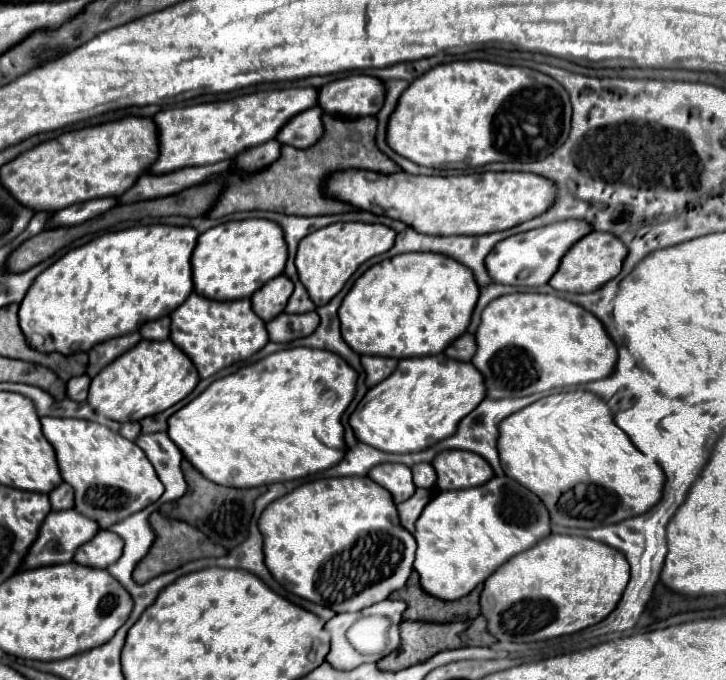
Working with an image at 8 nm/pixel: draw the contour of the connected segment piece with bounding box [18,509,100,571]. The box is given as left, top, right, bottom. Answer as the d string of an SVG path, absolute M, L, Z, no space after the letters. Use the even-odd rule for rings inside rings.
M74 509L70 511L50 511L48 517L44 519L36 541L30 545L22 565L18 567L18 571L22 569L32 569L32 567L42 567L42 565L56 565L56 563L70 563L74 557L74 551L88 541L90 537L96 535L100 527L96 525L96 521L88 521L88 517L76 513Z

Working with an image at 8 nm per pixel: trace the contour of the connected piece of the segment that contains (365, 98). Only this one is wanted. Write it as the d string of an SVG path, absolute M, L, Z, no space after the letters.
M350 75L320 89L320 107L332 115L364 117L376 115L384 105L384 97L384 81L370 75Z

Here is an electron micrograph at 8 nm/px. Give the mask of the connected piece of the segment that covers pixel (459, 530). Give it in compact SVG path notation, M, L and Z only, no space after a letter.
M494 477L480 487L460 489L460 491L440 491L422 511L416 521L414 539L418 541L414 569L420 575L422 589L432 593L438 599L454 601L468 595L478 583L484 583L494 569L506 563L510 557L530 549L542 537L550 535L550 517L542 501L520 483L510 477Z

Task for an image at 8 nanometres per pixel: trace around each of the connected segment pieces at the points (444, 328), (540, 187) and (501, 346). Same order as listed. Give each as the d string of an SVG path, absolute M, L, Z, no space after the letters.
M404 253L392 257L390 261L372 265L362 277L356 279L338 309L340 331L348 347L352 347L358 355L380 355L394 359L436 355L466 331L476 301L478 285L472 271L464 269L464 265L438 253Z
M348 169L346 173L334 173L332 181L328 181L328 193L332 197L340 197L364 211L386 215L392 219L400 219L418 233L428 235L488 235L512 229L524 221L530 221L542 213L546 213L558 199L558 185L550 179L536 173L470 173L458 177L426 177L426 175L380 175L372 171Z
M512 293L502 295L486 305L476 329L476 355L472 365L482 373L488 399L506 397L526 397L532 393L542 393L550 389L562 389L570 385L582 385L590 381L604 379L612 373L616 365L616 345L604 331L604 325L592 317L586 309L546 293Z

